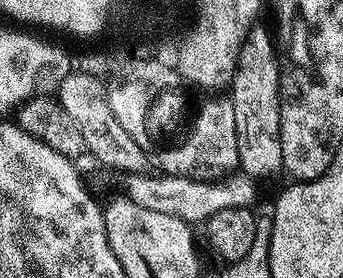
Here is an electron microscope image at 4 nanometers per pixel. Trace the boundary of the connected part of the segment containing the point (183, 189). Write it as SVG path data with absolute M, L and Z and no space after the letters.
M164 173L149 174L140 176L142 179L139 202L143 209L155 209L155 213L167 213L167 217L179 217L190 225L204 224L205 220L215 213L223 213L227 209L253 207L256 204L258 184L244 173L230 173L216 181L188 179Z

